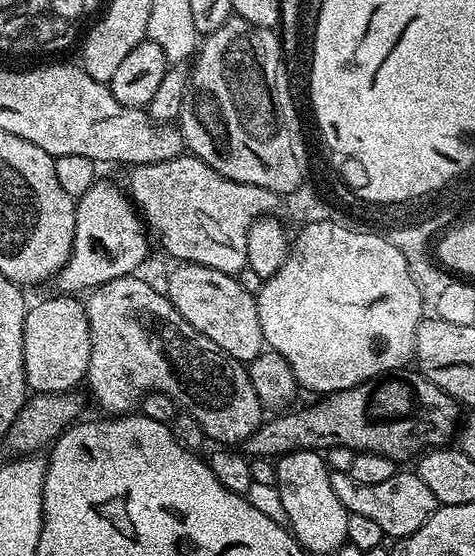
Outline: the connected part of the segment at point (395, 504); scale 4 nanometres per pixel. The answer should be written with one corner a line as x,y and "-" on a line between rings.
396,471
393,479
385,479
385,483
365,483
359,485
351,478
350,473
332,472
331,482
333,492
337,494
337,499
347,508
348,513
365,515
367,519
373,519
381,526
384,538
398,539
413,535
417,527
429,519
439,508
439,500
429,491
429,486
421,483
421,479
414,471

